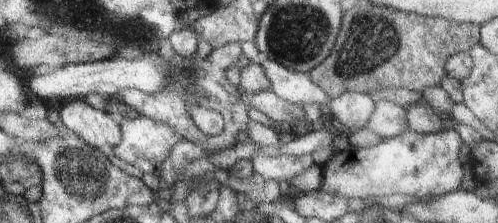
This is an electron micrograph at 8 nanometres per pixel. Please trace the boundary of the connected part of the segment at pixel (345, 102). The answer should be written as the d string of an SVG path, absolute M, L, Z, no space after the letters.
M346 91L336 99L328 101L330 105L330 113L334 117L336 123L340 123L344 127L344 131L352 133L364 127L364 123L368 121L370 113L374 111L374 99L366 93L352 93Z

